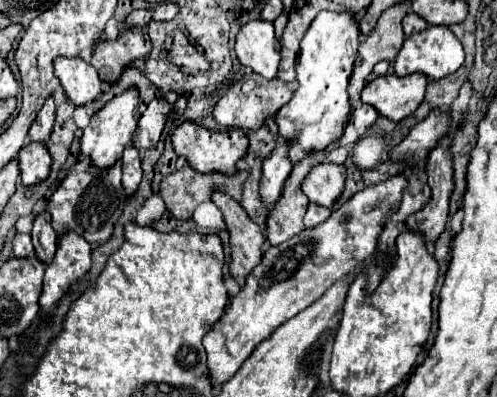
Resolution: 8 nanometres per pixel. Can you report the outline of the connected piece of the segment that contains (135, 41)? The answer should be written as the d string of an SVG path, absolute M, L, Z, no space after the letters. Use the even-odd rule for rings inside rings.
M140 28L134 30L122 30L116 42L98 42L92 66L98 70L100 80L114 86L122 72L132 66L134 60L142 60L152 52L152 42L148 34L144 34Z

